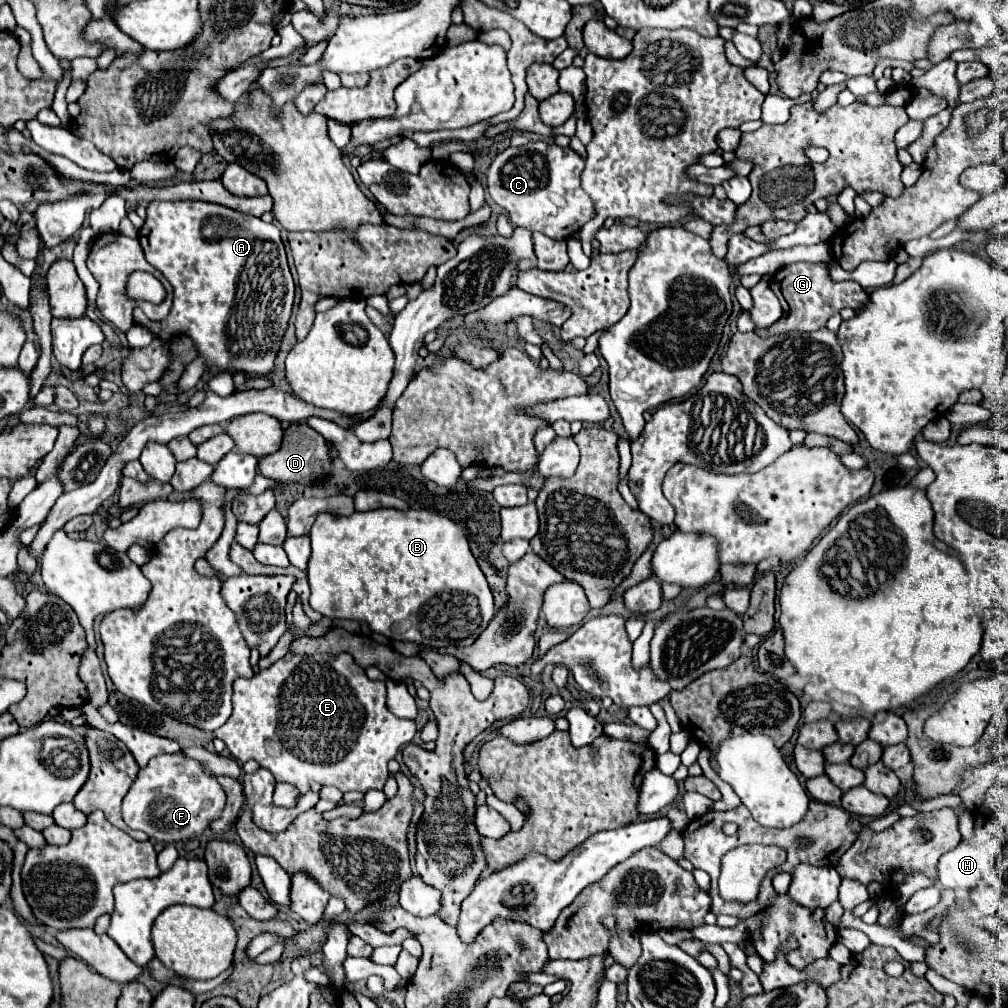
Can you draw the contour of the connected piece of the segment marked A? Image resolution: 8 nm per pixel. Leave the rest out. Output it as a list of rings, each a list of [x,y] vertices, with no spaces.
[[[151,200],[147,206],[147,218],[143,228],[139,230],[139,242],[141,248],[145,252],[145,260],[159,270],[169,284],[173,286],[173,306],[167,318],[153,322],[153,320],[135,320],[137,324],[153,330],[157,334],[157,338],[161,340],[171,340],[175,332],[187,334],[191,336],[191,340],[197,344],[199,348],[199,356],[203,356],[209,364],[209,368],[221,368],[221,370],[231,370],[231,372],[245,372],[247,376],[267,376],[273,370],[273,360],[279,352],[279,344],[281,338],[287,330],[287,320],[291,314],[291,304],[293,304],[293,294],[295,294],[295,284],[287,266],[287,258],[285,258],[285,248],[281,242],[281,234],[279,228],[275,224],[265,224],[261,218],[255,218],[251,214],[241,214],[237,210],[231,210],[227,206],[219,206],[219,204],[211,204],[211,202],[201,202],[201,200]]]

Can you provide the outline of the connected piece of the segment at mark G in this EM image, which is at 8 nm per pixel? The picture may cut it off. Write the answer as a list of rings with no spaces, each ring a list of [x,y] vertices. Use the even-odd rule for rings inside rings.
[[[793,262],[789,266],[783,266],[779,272],[773,274],[769,280],[769,286],[773,288],[775,296],[779,298],[783,306],[783,316],[775,324],[771,324],[765,330],[759,330],[757,334],[767,338],[773,334],[781,332],[791,332],[791,330],[801,330],[801,332],[813,332],[819,328],[825,328],[825,322],[831,314],[839,312],[841,308],[853,308],[857,310],[861,304],[867,304],[867,294],[861,288],[861,284],[853,280],[845,282],[835,282],[829,276],[829,262]]]

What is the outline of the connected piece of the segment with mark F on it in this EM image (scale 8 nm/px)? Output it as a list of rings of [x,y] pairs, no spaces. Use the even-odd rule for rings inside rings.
[[[181,754],[157,756],[147,768],[139,770],[137,780],[123,800],[123,820],[129,828],[141,830],[159,842],[183,842],[201,832],[221,814],[225,792],[217,778],[209,776],[195,760],[185,760]]]

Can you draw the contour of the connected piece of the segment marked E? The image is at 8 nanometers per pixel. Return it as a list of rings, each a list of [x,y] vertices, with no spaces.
[[[287,654],[285,658],[277,660],[275,664],[271,664],[269,668],[265,670],[259,670],[253,678],[237,678],[233,682],[233,714],[229,718],[229,722],[221,728],[217,728],[215,736],[219,740],[223,740],[229,748],[229,752],[239,760],[239,762],[247,762],[247,760],[257,760],[261,768],[267,768],[273,772],[275,780],[277,782],[289,782],[293,786],[297,786],[301,790],[301,794],[307,792],[309,784],[311,782],[319,782],[321,786],[337,786],[341,792],[349,792],[349,790],[359,790],[359,792],[367,792],[371,788],[375,790],[383,790],[387,778],[389,778],[389,770],[387,770],[387,764],[389,760],[395,758],[395,754],[399,752],[399,748],[403,744],[407,744],[409,740],[413,740],[417,728],[415,728],[415,722],[409,722],[409,720],[401,720],[397,716],[393,716],[389,710],[387,710],[387,690],[385,690],[385,682],[381,680],[369,680],[365,676],[365,670],[361,666],[355,664],[355,660],[349,656],[349,654],[337,654],[337,656],[329,656],[329,654],[313,654],[313,656],[307,656],[307,654]]]

